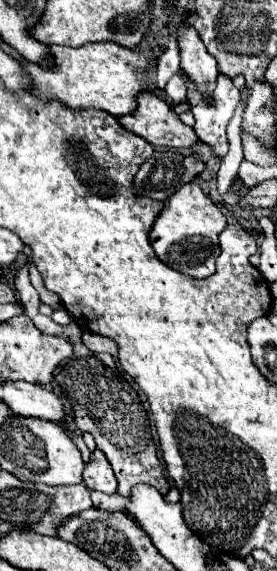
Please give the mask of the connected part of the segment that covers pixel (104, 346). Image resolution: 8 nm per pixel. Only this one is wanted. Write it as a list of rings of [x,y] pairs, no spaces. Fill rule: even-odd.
[[[84,332],[84,344],[92,350],[92,352],[108,352],[112,356],[118,354],[118,346],[114,340],[100,336],[100,334],[92,334],[92,332]]]

